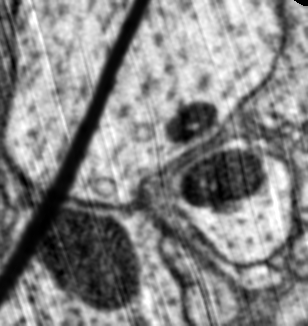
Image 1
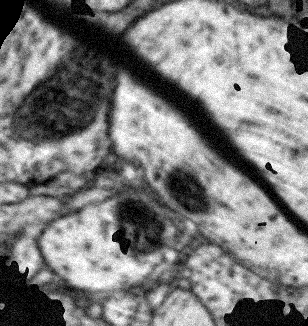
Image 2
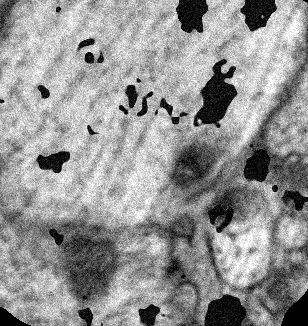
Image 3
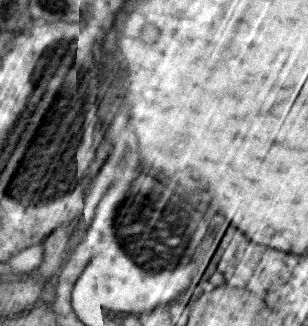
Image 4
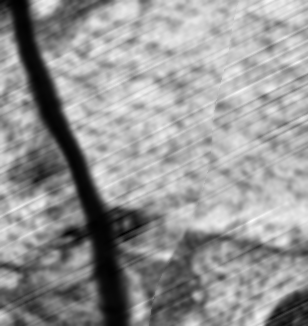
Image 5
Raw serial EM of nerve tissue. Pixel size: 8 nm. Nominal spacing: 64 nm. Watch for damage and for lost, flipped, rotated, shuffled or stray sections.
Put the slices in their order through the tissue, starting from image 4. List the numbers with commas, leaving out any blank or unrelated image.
4, 1, 2, 3, 5

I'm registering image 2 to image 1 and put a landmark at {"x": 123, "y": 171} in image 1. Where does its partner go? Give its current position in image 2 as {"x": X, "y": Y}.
{"x": 151, "y": 126}

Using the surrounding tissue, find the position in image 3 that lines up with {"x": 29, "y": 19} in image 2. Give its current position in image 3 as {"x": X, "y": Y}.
{"x": 12, "y": 301}

